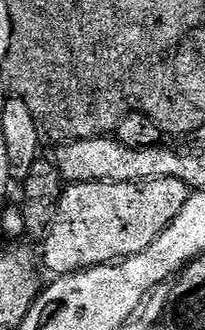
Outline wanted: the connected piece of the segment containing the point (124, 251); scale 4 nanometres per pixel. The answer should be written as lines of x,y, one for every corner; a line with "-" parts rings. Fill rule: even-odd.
151,178
149,182
73,182
60,198
54,224
43,239
43,265
59,276
134,256
162,236
174,216
182,212
189,193
189,186
173,178

